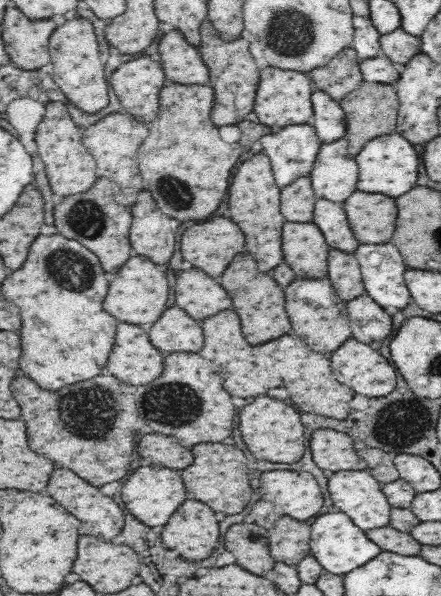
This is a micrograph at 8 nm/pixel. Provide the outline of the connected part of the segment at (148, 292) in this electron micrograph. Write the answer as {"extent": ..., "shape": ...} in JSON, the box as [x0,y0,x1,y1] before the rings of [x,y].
{"extent":[104,254,170,324],"shape":[[[134,254],[110,282],[104,308],[122,322],[130,322],[130,324],[156,322],[162,316],[162,312],[170,308],[170,280],[166,280],[166,272],[162,272],[158,264],[152,264],[150,258]]]}

